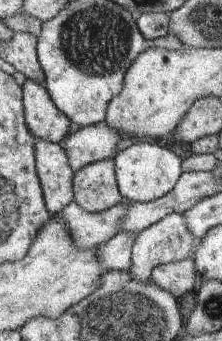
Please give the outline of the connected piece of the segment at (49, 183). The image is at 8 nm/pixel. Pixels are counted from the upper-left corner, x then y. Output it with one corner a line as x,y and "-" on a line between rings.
48,141
36,142
36,168
40,173
40,182
43,190
43,197
46,199
47,209
52,215
62,212
68,202
72,200
72,172
70,163
64,150
59,144
48,144

